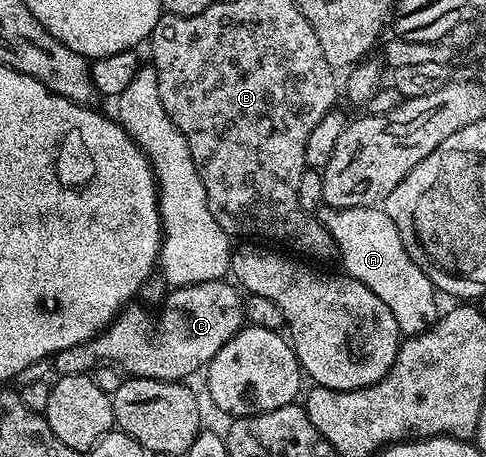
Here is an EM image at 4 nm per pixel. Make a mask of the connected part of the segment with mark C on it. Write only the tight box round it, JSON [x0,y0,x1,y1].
[55,279,245,382]

